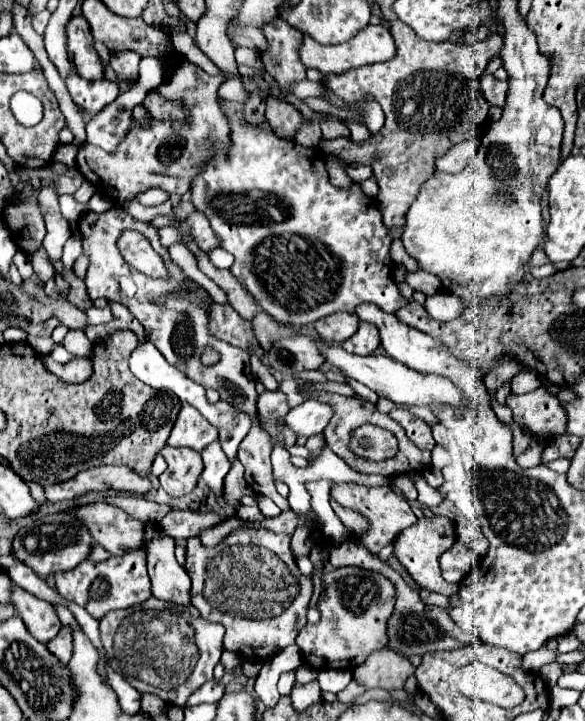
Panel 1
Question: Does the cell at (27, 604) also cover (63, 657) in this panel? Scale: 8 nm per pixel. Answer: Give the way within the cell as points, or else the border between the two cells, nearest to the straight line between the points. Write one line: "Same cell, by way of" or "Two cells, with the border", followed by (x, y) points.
Two cells, with the border (46, 644), (48, 644), (52, 639), (54, 639), (54, 637), (56, 637), (56, 635), (58, 635), (60, 629), (63, 626)

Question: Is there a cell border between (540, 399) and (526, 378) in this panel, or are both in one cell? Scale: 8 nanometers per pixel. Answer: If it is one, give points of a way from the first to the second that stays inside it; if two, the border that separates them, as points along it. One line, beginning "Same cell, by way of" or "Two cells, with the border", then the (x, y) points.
Two cells, with the border (511, 392), (513, 394), (529, 393), (530, 391), (536, 390), (538, 387), (544, 385)

